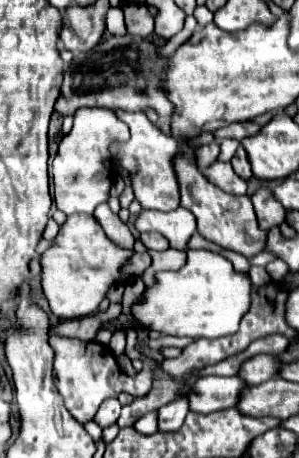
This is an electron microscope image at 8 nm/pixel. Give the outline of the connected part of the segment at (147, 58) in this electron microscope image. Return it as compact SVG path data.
M132 34L104 38L98 46L84 52L84 64L80 54L68 66L64 74L62 94L56 102L56 112L68 116L84 106L100 106L110 110L120 108L128 112L138 112L138 110L144 112L146 108L152 108L158 112L160 118L170 118L174 114L174 104L166 98L166 90L164 90L168 56L158 56L158 48L160 48L160 38L156 34L148 38L140 38Z

